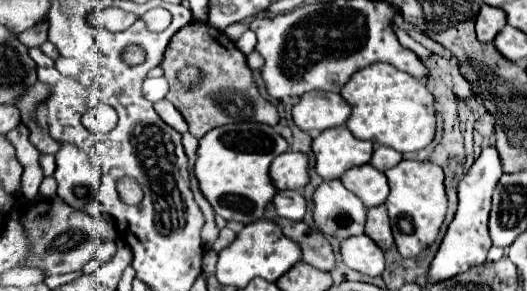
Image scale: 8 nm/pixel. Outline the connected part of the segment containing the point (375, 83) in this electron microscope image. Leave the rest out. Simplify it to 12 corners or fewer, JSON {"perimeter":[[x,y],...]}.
{"perimeter":[[388,63],[340,93],[352,135],[400,153],[436,133],[434,95]]}

